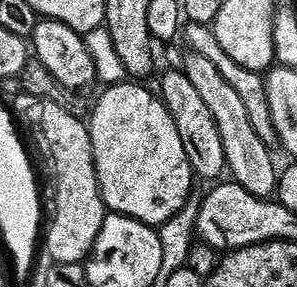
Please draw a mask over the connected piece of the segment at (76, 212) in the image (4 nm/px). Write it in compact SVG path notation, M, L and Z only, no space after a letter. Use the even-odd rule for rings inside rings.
M47 101L47 108L41 109L45 137L53 145L53 157L57 157L57 206L51 210L53 222L48 222L43 245L49 248L52 260L58 265L80 265L95 247L99 231L103 227L107 210L101 197L99 179L95 171L95 155L91 147L88 124L81 121L65 105Z

